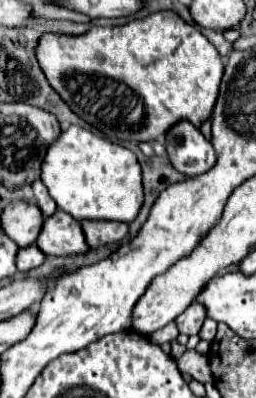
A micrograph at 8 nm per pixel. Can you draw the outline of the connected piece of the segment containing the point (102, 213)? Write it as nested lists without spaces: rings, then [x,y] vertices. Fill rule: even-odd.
[[[70,126],[52,144],[42,162],[42,182],[58,208],[76,220],[132,222],[144,202],[142,168],[134,152],[80,126]]]

